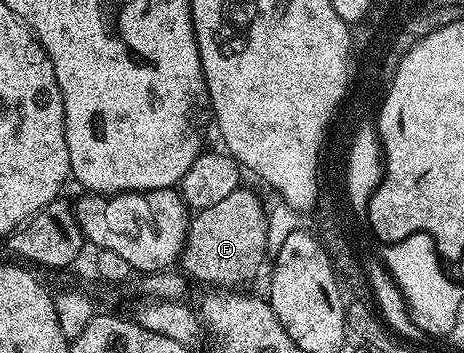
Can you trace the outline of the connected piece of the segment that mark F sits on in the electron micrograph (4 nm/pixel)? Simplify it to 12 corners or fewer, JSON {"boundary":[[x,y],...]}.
{"boundary":[[246,187],[196,210],[179,258],[209,287],[245,281],[271,217]]}

